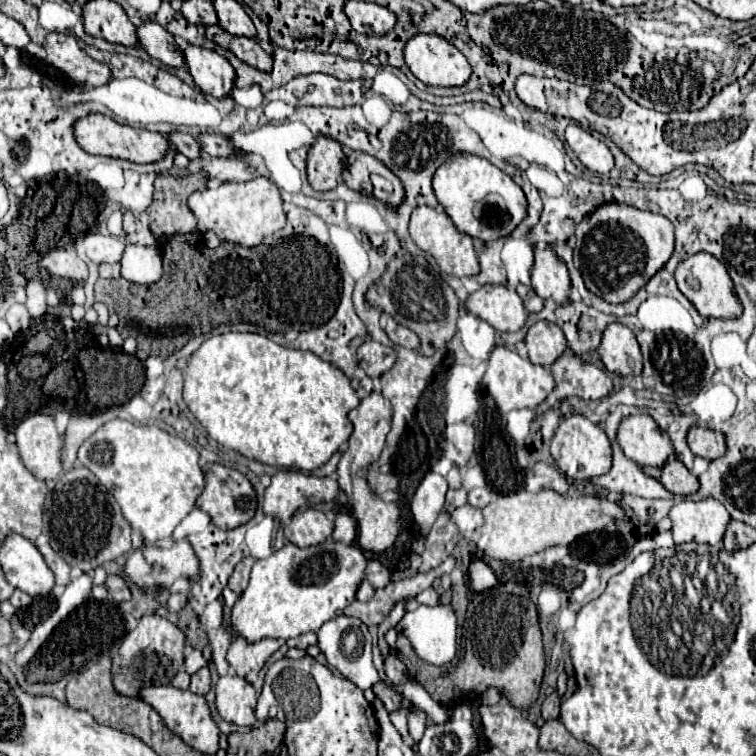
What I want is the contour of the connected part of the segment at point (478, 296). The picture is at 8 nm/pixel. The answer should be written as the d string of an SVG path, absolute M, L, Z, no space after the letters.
M482 285L468 297L466 309L498 331L520 331L528 317L520 295L506 285Z

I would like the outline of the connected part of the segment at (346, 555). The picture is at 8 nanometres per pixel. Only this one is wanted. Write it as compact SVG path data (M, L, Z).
M326 539L320 545L300 549L292 543L286 543L282 549L274 551L268 559L258 559L250 573L250 583L244 595L232 607L232 625L234 629L250 643L260 641L264 637L274 639L290 639L296 635L304 635L308 631L316 633L328 619L334 619L346 605L356 599L356 591L360 583L366 579L368 559L364 557L358 545L344 545L334 539Z

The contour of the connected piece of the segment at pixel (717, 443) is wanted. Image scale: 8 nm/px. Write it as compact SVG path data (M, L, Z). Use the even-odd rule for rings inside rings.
M692 425L688 431L688 445L694 455L712 461L712 459L724 455L726 439L718 431L712 431L712 429L706 429L700 425Z

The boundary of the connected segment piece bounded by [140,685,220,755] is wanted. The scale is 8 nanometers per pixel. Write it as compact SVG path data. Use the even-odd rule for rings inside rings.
M160 685L160 687L148 687L142 689L140 693L142 701L146 701L148 705L152 705L164 719L164 723L176 733L180 735L190 747L202 751L202 753L216 753L218 751L218 737L220 737L220 729L212 719L210 707L206 703L204 695L196 695L192 691L182 691L176 689L172 685Z

